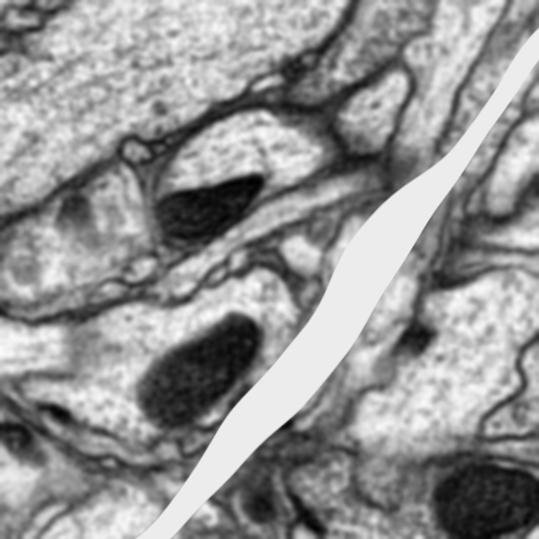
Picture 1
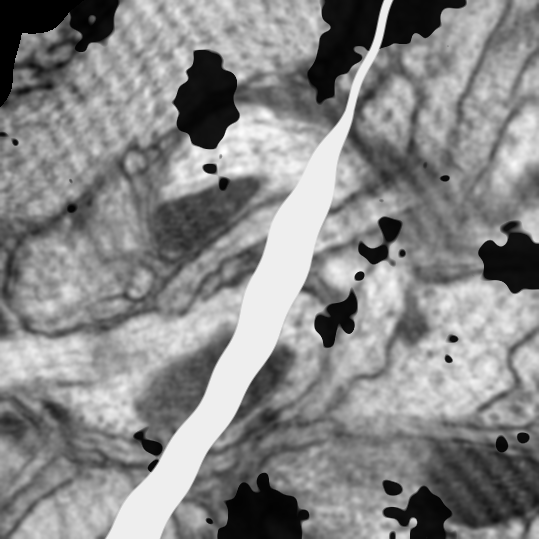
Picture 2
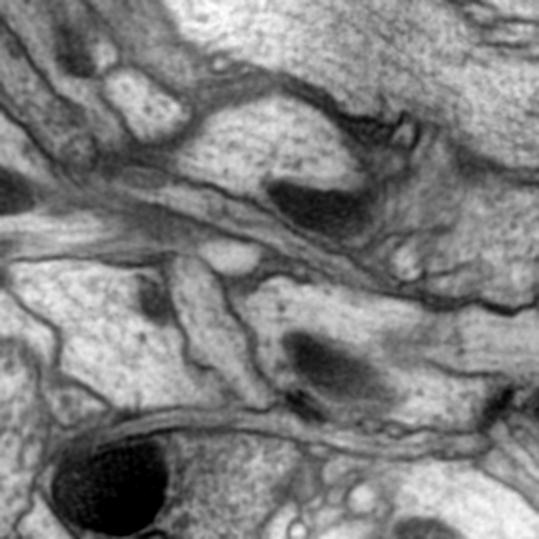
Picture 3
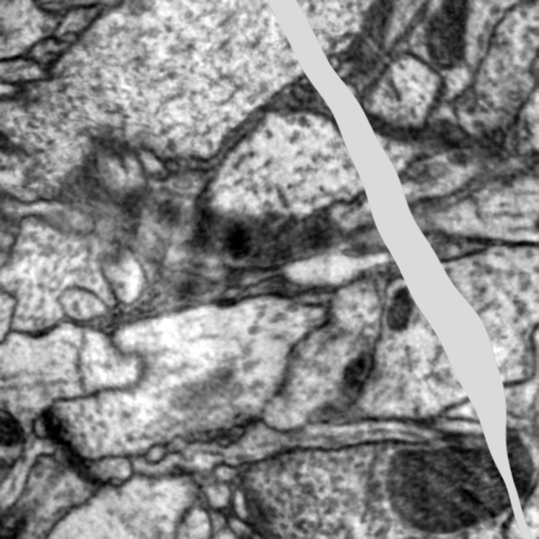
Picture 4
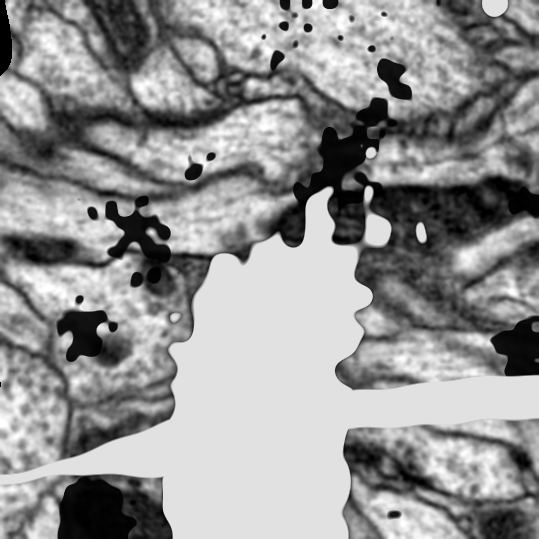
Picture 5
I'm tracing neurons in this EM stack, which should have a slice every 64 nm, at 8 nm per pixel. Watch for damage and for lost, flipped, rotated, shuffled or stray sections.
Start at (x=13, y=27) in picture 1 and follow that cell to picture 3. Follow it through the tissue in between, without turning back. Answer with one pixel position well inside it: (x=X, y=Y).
(x=480, y=16)

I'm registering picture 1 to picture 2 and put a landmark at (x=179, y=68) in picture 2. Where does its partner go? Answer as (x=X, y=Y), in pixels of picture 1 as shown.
(x=179, y=77)

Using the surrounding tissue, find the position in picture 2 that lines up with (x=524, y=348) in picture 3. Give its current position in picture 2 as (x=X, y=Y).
(x=34, y=364)

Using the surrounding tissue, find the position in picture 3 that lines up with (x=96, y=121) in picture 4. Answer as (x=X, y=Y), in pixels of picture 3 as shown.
(x=446, y=87)

